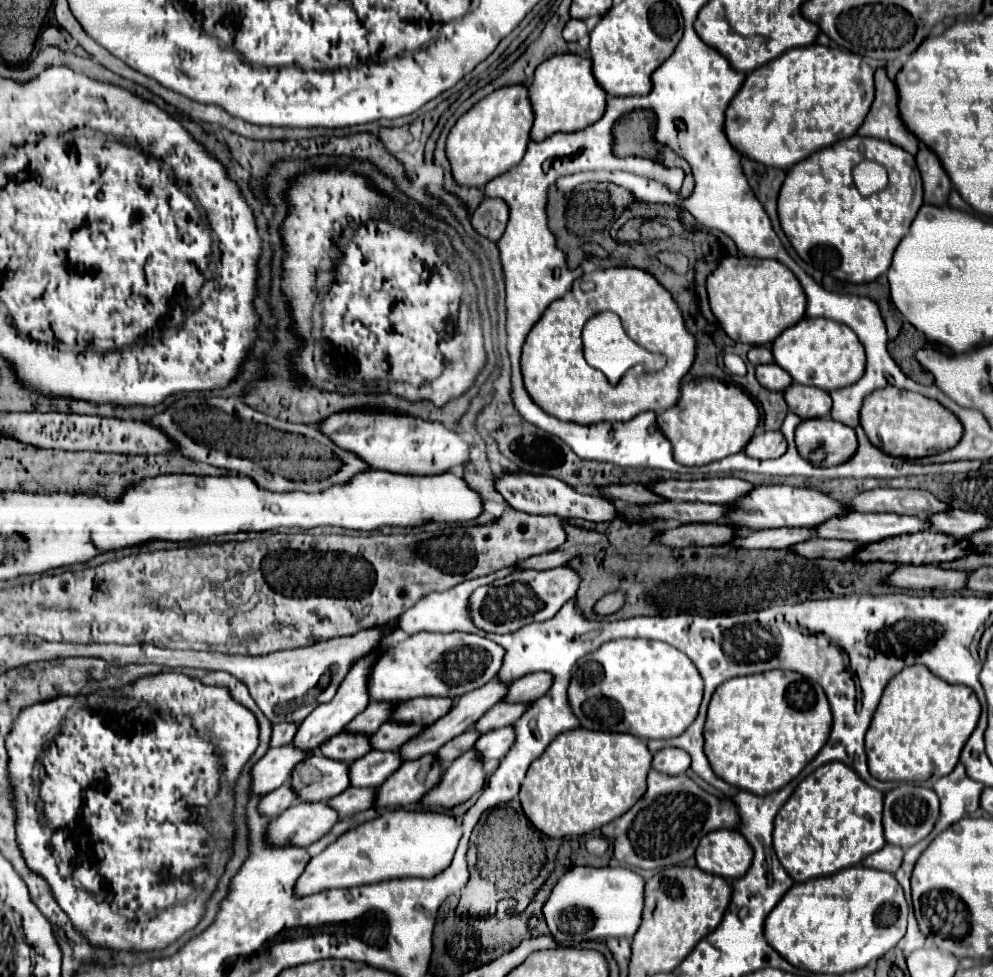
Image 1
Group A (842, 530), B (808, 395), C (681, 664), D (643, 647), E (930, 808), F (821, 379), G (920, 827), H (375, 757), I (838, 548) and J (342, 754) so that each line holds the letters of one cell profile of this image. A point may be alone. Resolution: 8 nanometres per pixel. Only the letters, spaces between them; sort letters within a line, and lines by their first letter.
A
B
C D
E G
F
H
I
J

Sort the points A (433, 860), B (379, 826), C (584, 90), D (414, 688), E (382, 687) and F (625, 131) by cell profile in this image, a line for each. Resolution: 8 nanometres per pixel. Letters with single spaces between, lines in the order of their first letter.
A B
C
D E
F

